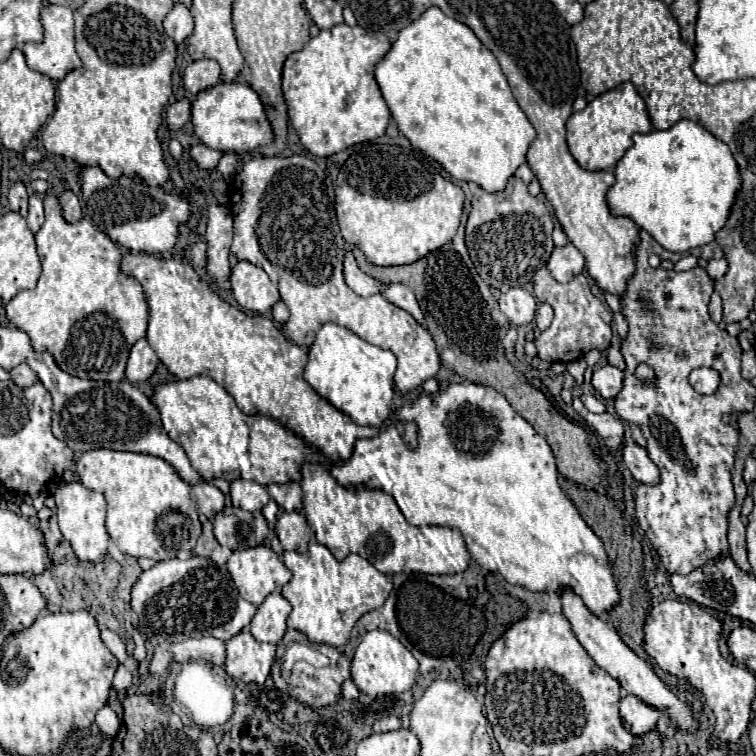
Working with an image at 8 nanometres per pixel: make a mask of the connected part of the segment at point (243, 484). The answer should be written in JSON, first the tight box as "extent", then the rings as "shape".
{"extent":[230,479,270,511],"shape":[[[234,479],[230,483],[230,499],[234,507],[244,511],[260,511],[270,501],[270,495],[264,485],[246,479]]]}

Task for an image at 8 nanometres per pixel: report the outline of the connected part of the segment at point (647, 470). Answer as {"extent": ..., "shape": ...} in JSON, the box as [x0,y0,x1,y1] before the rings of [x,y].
{"extent":[622,443,660,485],"shape":[[[636,443],[626,445],[622,449],[622,457],[624,457],[624,463],[628,465],[632,477],[638,483],[646,483],[646,485],[658,485],[660,483],[660,469],[648,457],[644,447],[638,447]]]}

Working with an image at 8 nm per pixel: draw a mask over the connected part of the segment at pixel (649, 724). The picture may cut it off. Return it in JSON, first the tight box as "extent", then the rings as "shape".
{"extent":[620,695,660,735],"shape":[[[626,695],[620,699],[620,715],[628,731],[634,735],[646,735],[656,727],[660,709],[640,701],[636,695]]]}

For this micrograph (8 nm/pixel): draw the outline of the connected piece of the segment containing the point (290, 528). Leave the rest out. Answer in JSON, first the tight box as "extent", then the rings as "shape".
{"extent":[276,511,312,553],"shape":[[[296,511],[280,515],[276,523],[276,535],[286,551],[296,551],[296,553],[306,553],[312,537],[304,513],[296,513]]]}

